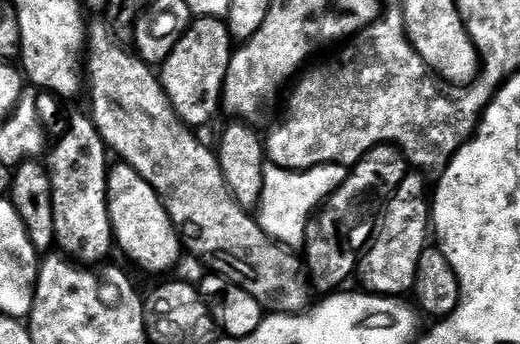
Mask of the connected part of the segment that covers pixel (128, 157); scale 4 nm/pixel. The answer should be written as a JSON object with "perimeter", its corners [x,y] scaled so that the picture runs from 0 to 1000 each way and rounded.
{"perimeter":[[[187,58],[167,81],[167,160],[160,174],[160,209],[167,224],[167,267],[179,299],[175,346],[185,360],[194,398],[219,445],[225,442],[238,474],[254,488],[302,561],[317,593],[321,622],[333,637],[354,718],[363,721],[394,767],[404,767],[408,788],[421,802],[435,802],[444,820],[467,831],[475,855],[492,866],[502,892],[525,913],[579,913],[604,881],[604,840],[590,788],[590,767],[569,730],[550,721],[533,698],[523,698],[492,637],[448,570],[448,549],[433,526],[417,445],[385,407],[381,387],[354,360],[329,308],[325,276],[310,247],[310,224],[263,160],[246,125],[233,119],[225,81],[210,58]]]}

